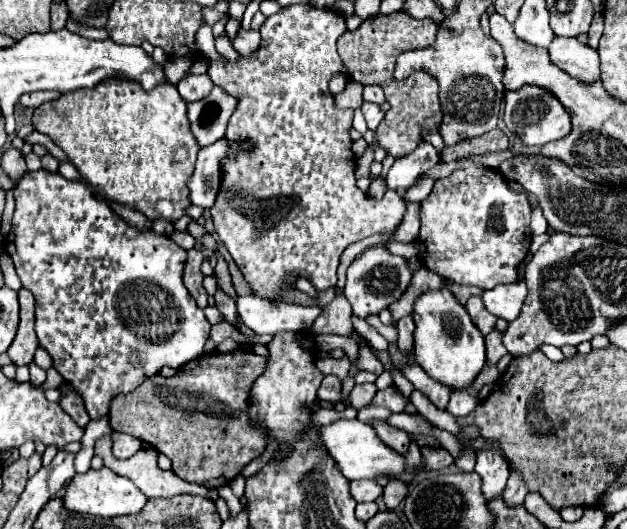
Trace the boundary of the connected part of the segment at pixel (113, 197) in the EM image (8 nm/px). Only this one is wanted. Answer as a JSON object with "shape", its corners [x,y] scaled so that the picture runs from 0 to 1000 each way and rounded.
{"shape":[[[163,151],[153,166],[108,174],[86,193],[70,193],[54,208],[51,234],[108,291],[112,306],[156,371],[175,382],[204,386],[226,401],[236,416],[262,412],[278,420],[290,412],[293,397],[303,389],[297,340],[309,318],[316,272],[303,250],[297,193],[287,189],[278,159],[262,155],[242,170],[230,170],[214,151]]]}

